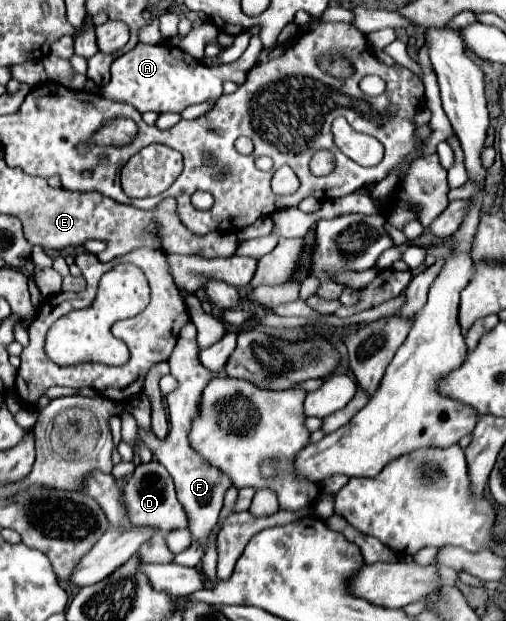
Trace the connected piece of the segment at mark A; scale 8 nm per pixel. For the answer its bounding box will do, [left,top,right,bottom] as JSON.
[101,37,263,113]

